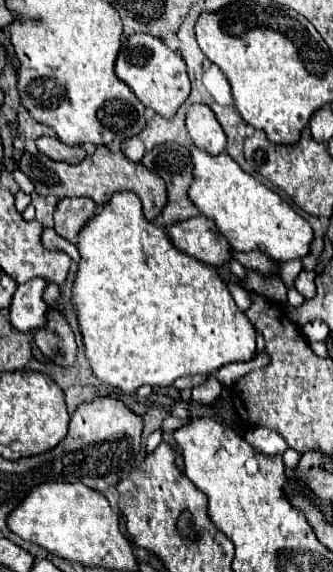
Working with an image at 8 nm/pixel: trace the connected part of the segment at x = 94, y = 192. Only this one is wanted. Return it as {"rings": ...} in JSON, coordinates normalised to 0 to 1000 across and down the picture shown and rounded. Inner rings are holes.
{"rings":[[[294,257],[276,274],[258,274],[246,285],[210,288],[186,281],[156,281],[126,267],[72,267],[54,295],[72,299],[108,323],[108,337],[162,341],[168,348],[198,344],[270,344],[294,358],[312,358],[342,334],[396,334],[420,344],[432,358],[432,379],[456,386],[498,358],[498,323],[480,306],[438,295],[426,285],[396,285],[372,274],[366,264],[336,264],[324,257]]]}

